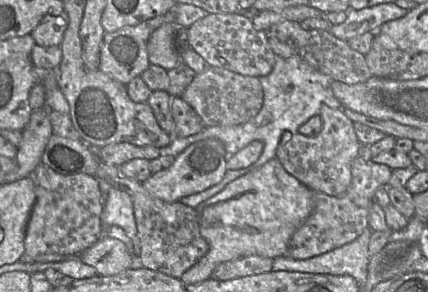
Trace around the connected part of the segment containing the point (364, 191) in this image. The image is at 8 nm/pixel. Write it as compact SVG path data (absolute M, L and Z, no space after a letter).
M367 146L352 162L351 183L344 194L330 196L313 191L313 210L304 223L293 233L284 256L305 260L329 252L352 242L369 227L369 209L374 202L377 189L388 185L392 169L373 162L367 155Z

